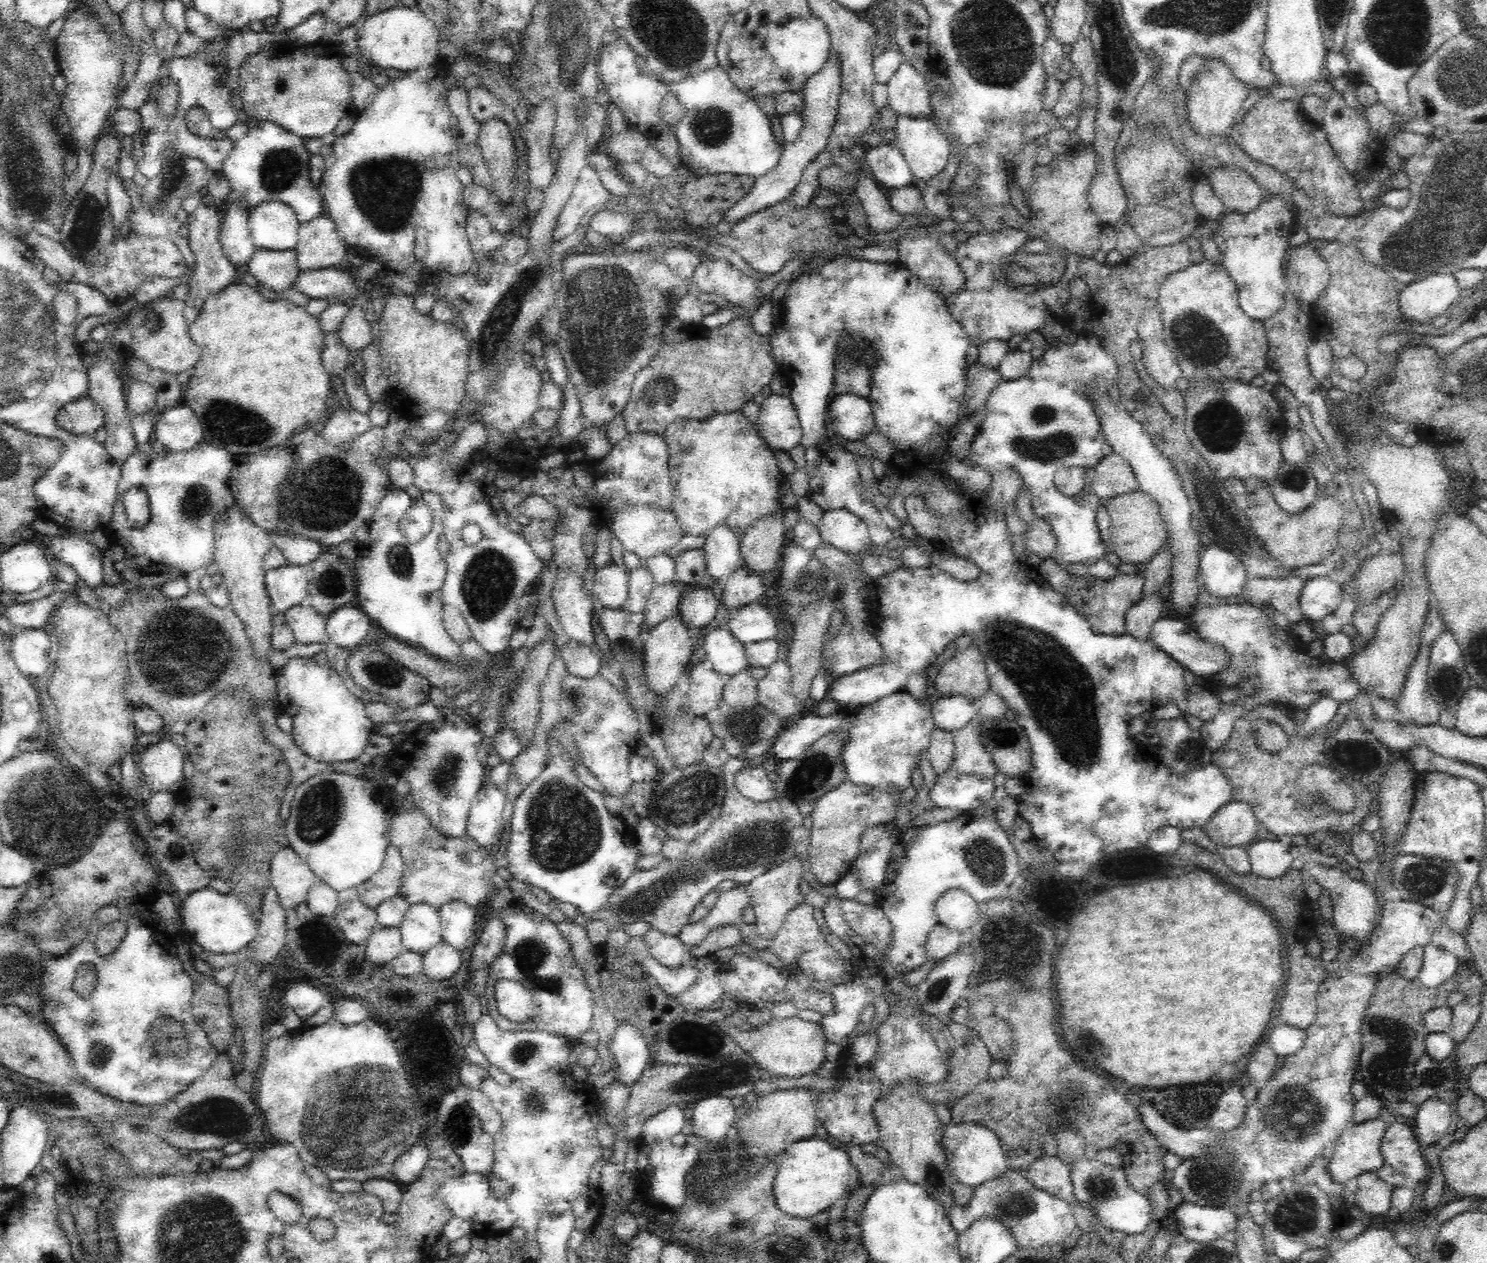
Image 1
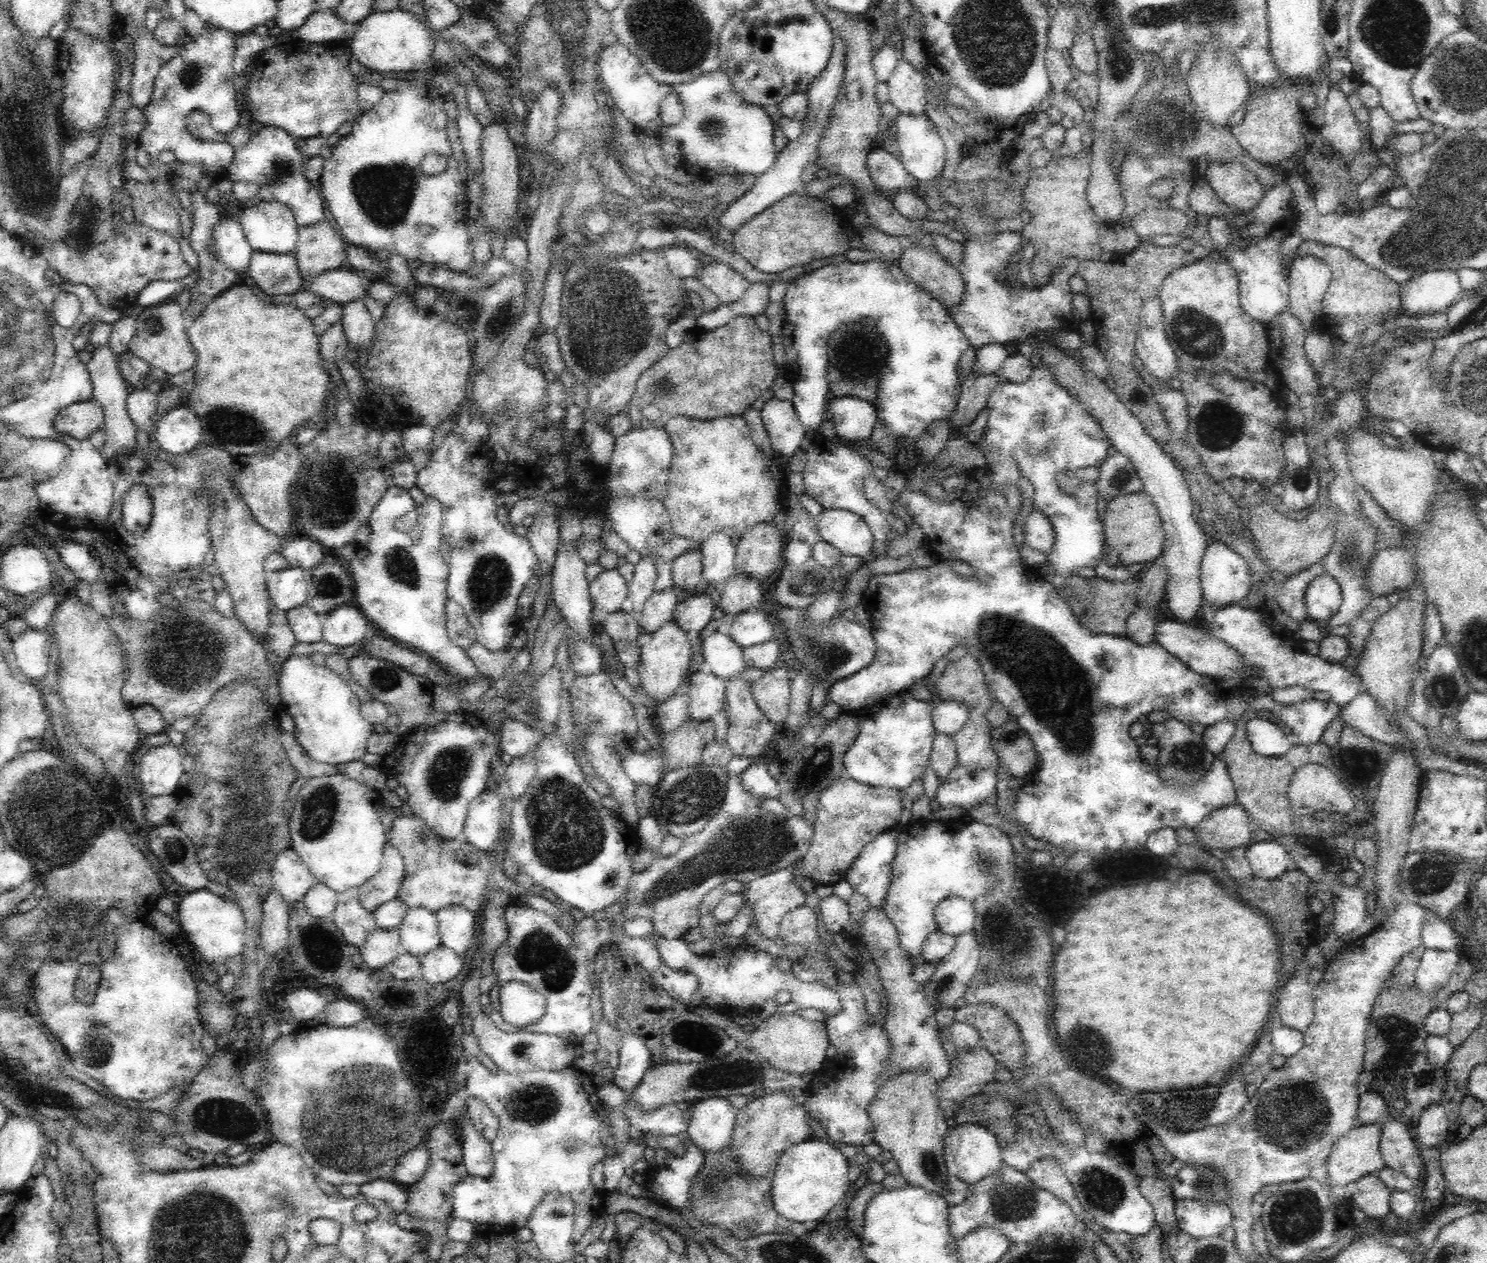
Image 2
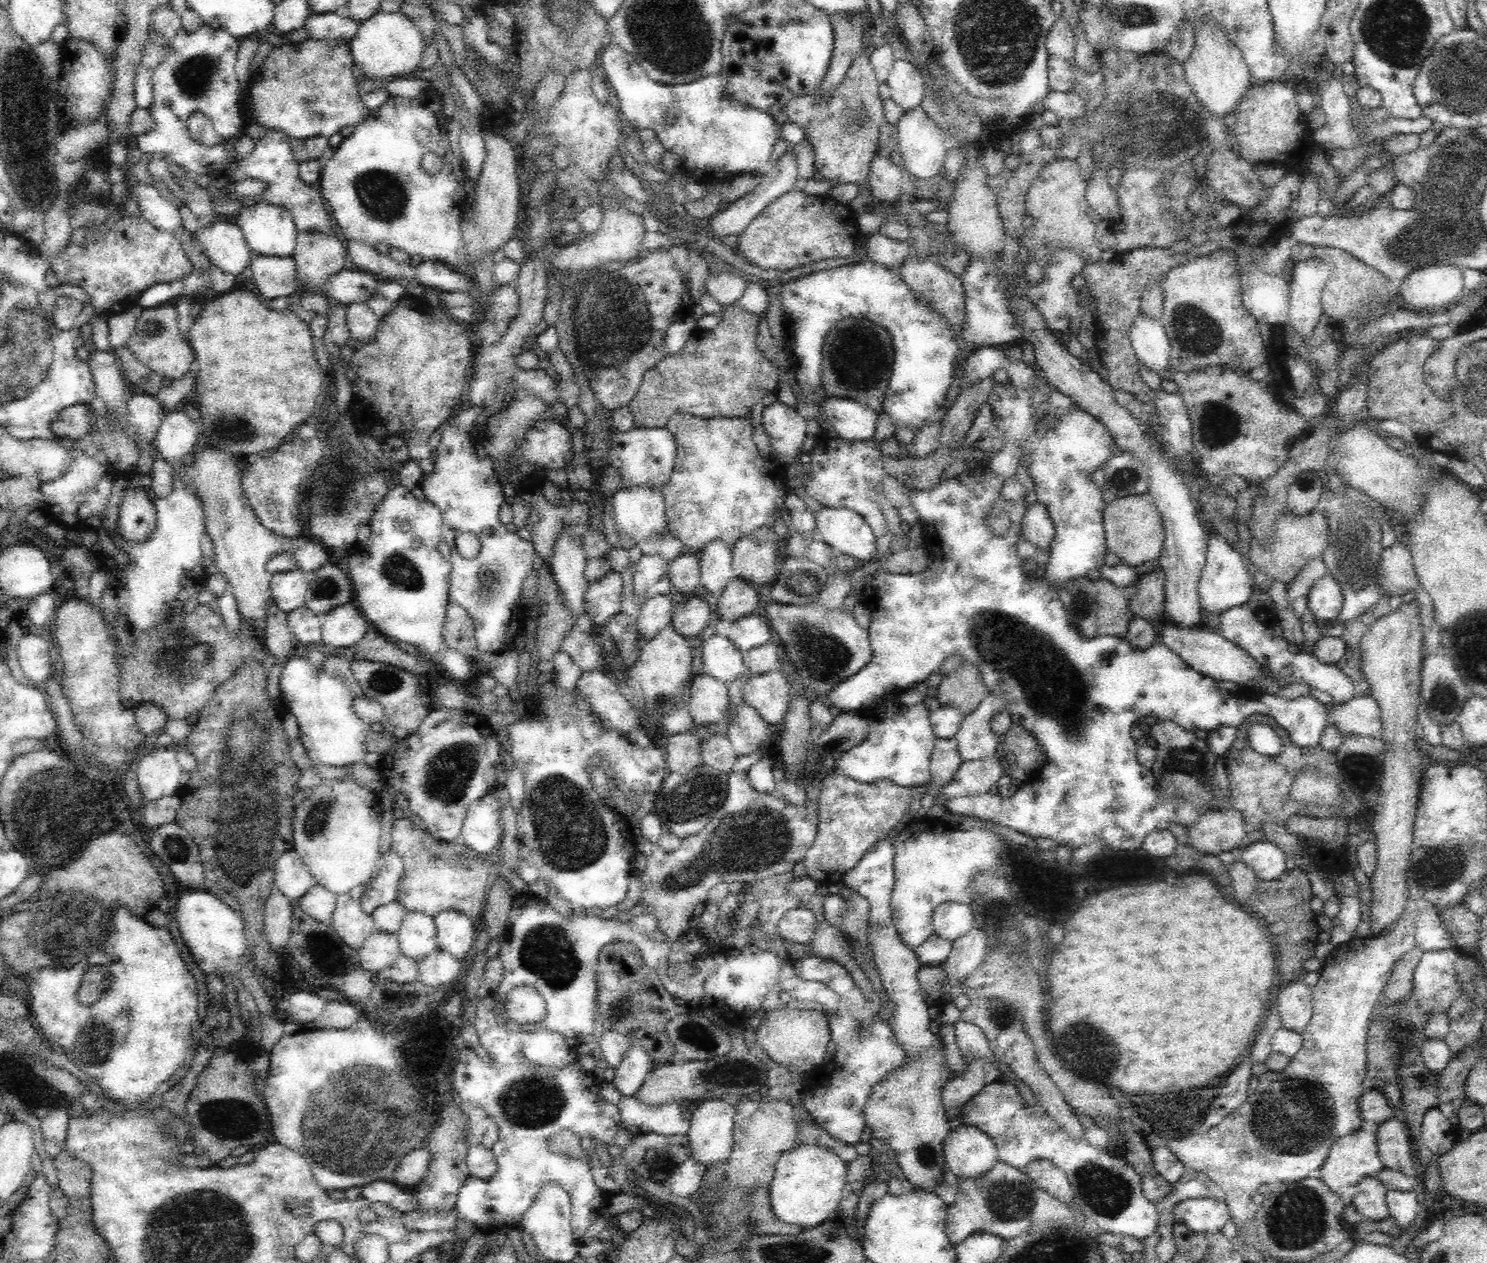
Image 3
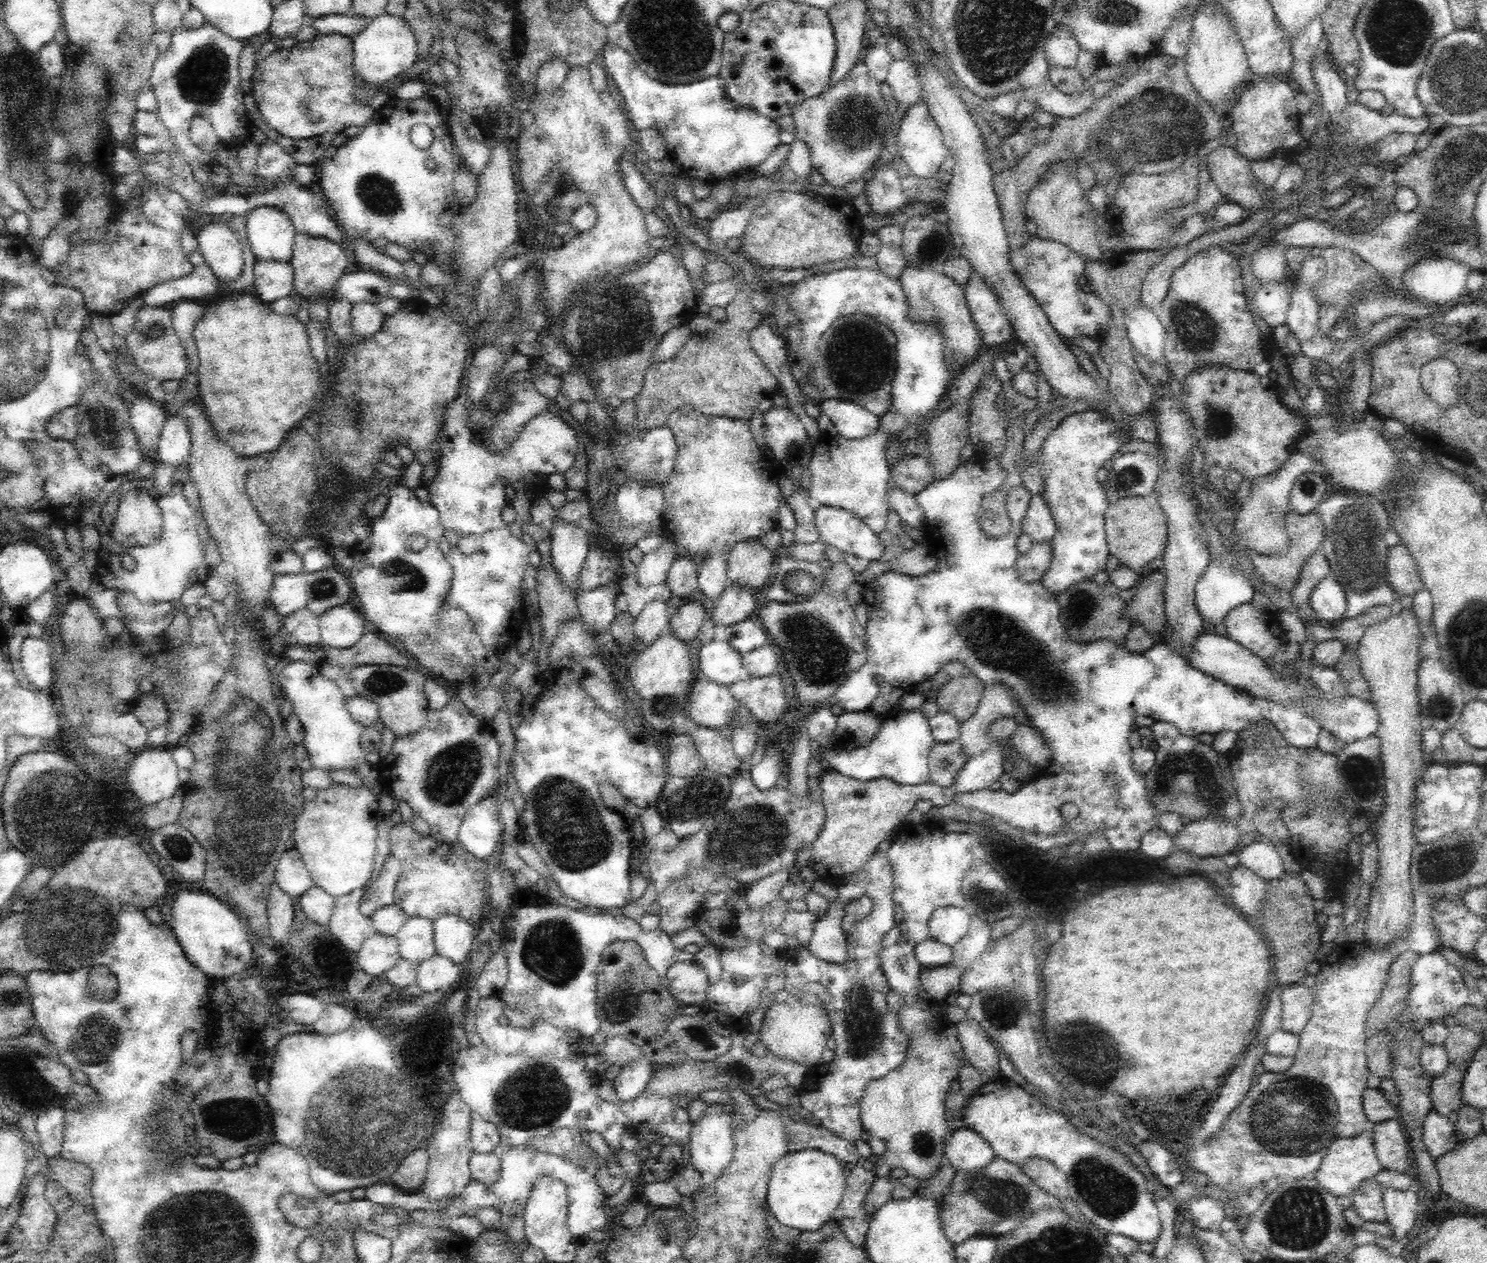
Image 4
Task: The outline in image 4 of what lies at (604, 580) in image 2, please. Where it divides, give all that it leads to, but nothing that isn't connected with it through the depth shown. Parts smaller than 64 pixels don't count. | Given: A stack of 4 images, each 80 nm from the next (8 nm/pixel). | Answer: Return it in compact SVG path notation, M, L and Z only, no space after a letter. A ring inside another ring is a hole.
M620 583L590 590L578 588L577 609L580 618L586 622L593 635L608 631L616 618L616 597L620 593Z

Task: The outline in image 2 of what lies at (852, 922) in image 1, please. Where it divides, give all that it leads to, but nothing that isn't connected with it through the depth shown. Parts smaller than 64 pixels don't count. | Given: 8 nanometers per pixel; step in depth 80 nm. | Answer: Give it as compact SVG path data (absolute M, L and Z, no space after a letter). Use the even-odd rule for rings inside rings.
M870 908L870 912L864 914L862 918L860 933L878 969L882 987L887 993L887 1006L883 1010L885 1016L883 1027L894 1049L889 1063L892 1068L891 1074L927 1066L927 1070L936 1080L946 1078L952 1063L940 1041L940 1027L934 1017L937 1008L926 1000L922 984L914 981L913 970L916 965L902 949L896 928L886 914Z

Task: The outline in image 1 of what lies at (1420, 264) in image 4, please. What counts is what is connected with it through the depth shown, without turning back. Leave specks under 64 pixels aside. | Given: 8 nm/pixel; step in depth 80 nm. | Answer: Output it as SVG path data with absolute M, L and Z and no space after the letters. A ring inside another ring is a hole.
M1434 273L1405 285L1399 296L1399 307L1406 320L1428 323L1464 294L1453 274Z

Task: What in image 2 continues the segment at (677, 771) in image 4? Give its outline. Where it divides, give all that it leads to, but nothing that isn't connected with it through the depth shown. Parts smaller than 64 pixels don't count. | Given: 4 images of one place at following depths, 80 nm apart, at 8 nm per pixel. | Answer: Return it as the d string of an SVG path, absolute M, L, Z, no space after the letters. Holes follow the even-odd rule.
M686 719L674 732L660 736L660 753L667 770L693 767L702 763L702 753L708 742L716 739L714 723Z

